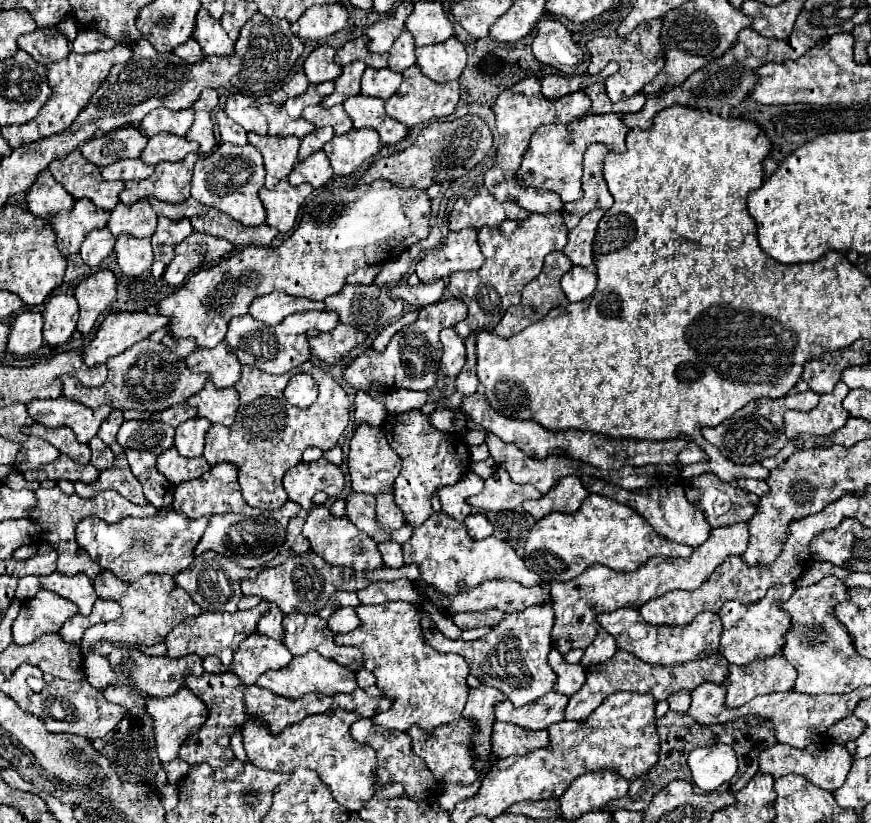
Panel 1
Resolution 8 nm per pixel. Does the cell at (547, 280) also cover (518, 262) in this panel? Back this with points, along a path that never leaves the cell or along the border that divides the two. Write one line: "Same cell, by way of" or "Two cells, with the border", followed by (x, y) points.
Two cells, with the border (503, 317), (507, 308), (519, 304), (522, 289), (527, 284), (530, 284), (531, 280), (539, 276), (543, 269), (544, 259), (551, 252), (563, 251)

